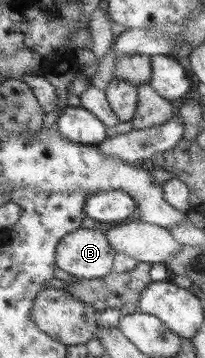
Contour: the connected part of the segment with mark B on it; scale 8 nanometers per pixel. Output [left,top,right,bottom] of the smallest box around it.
[59,228,118,279]

